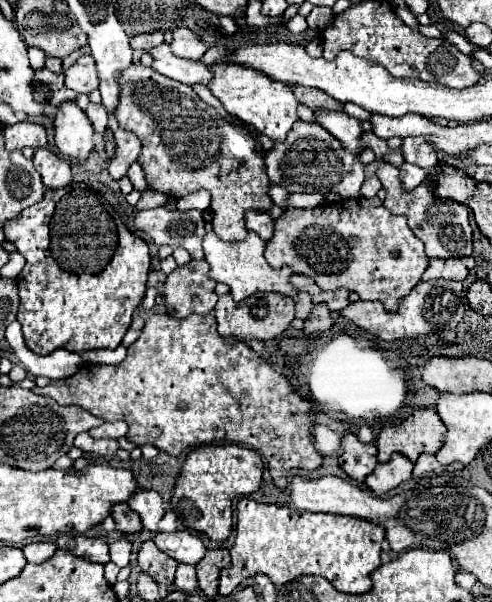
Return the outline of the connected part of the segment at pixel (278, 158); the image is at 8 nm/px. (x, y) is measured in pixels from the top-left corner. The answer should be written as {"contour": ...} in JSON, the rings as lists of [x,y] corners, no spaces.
{"contour":[[[297,121],[287,141],[275,143],[275,147],[265,153],[265,165],[271,183],[285,187],[289,193],[337,193],[341,199],[351,199],[359,195],[365,181],[365,167],[359,163],[359,155],[345,151],[319,123]]]}

